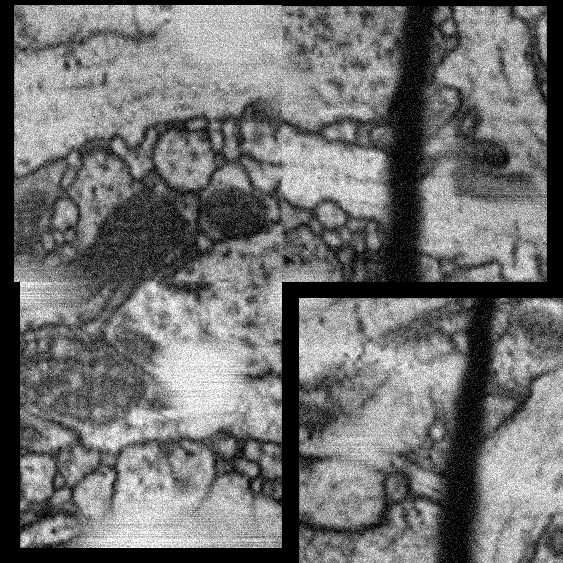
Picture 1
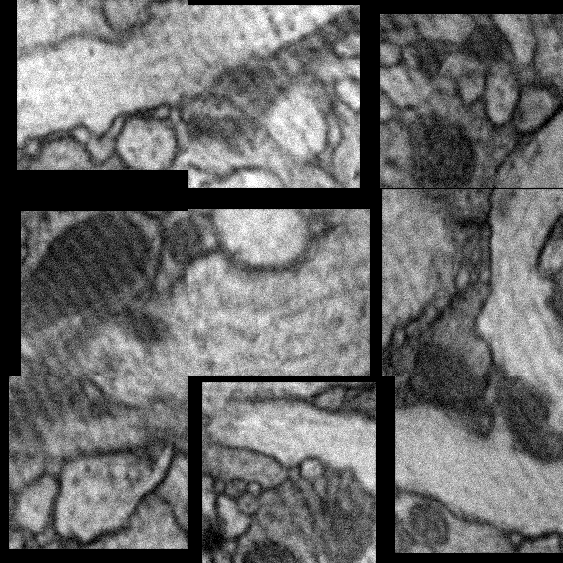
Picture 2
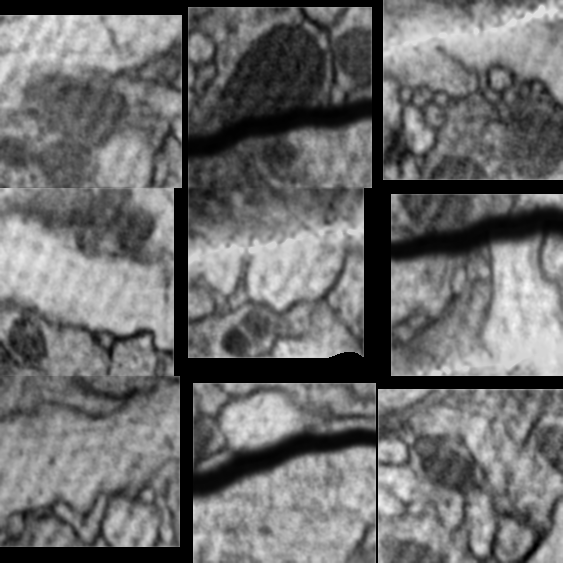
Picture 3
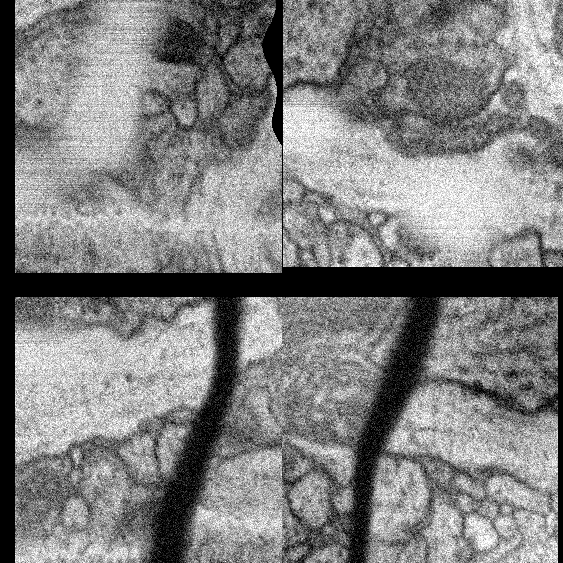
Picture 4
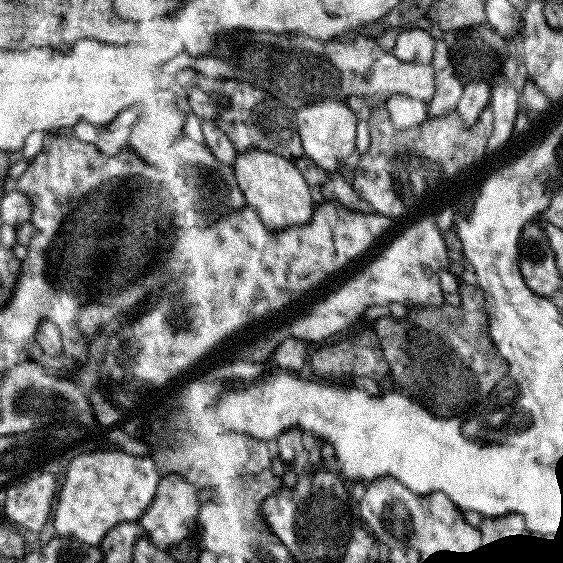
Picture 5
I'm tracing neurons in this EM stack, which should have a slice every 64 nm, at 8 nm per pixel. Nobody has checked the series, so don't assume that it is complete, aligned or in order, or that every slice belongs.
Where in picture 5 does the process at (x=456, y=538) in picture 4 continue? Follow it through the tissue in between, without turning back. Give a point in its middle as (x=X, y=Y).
(x=171, y=519)

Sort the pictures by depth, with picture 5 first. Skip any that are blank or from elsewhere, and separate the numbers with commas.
5, 3, 2, 1, 4

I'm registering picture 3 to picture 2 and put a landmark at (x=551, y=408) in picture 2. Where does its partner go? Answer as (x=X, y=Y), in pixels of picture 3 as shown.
(x=158, y=222)

